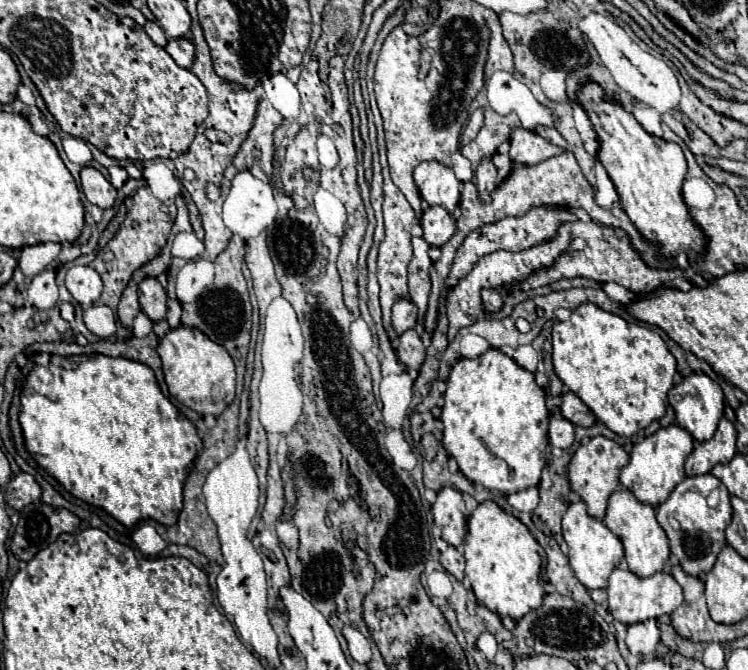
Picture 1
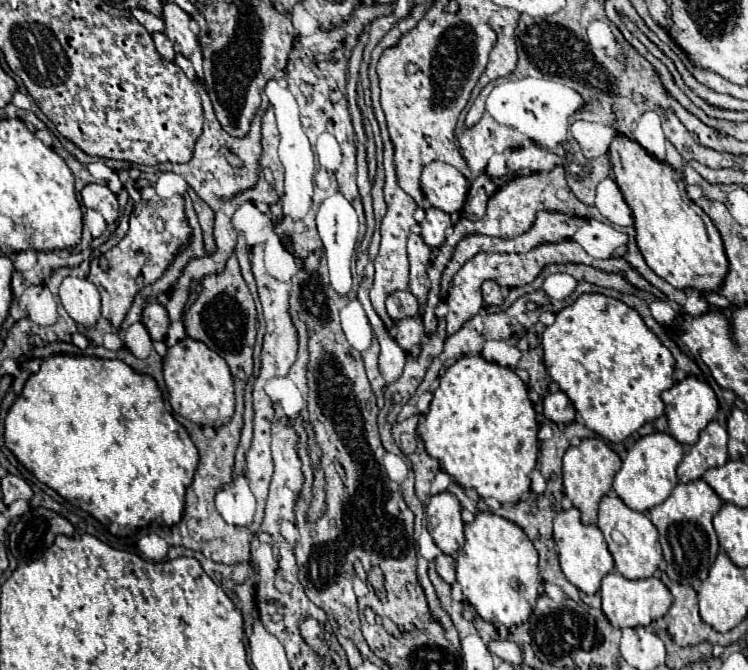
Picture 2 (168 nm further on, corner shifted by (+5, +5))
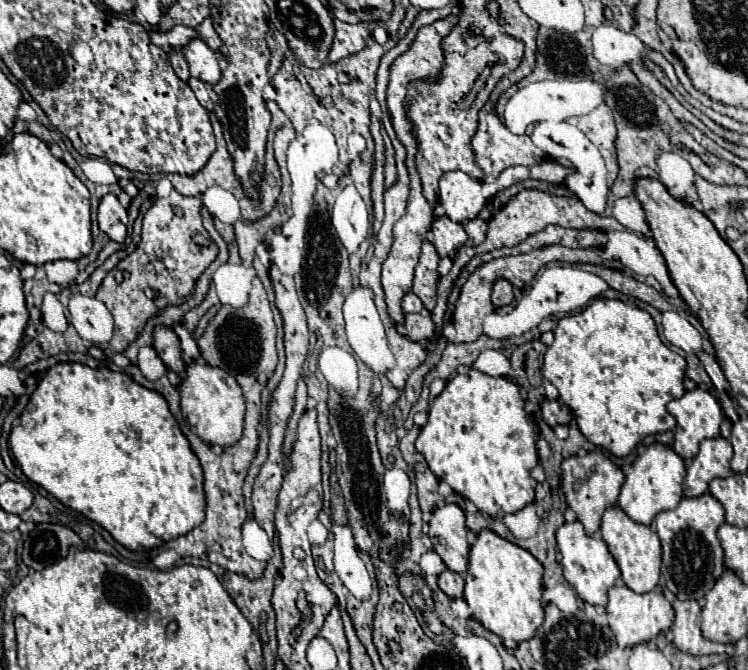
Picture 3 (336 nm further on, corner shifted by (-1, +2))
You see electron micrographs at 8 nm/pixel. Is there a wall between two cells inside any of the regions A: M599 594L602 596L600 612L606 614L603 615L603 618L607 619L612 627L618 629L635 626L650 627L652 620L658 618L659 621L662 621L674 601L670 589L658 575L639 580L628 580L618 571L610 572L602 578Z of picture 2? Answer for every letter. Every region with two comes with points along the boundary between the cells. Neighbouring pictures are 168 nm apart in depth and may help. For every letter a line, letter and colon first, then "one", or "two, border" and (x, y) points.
A: one

